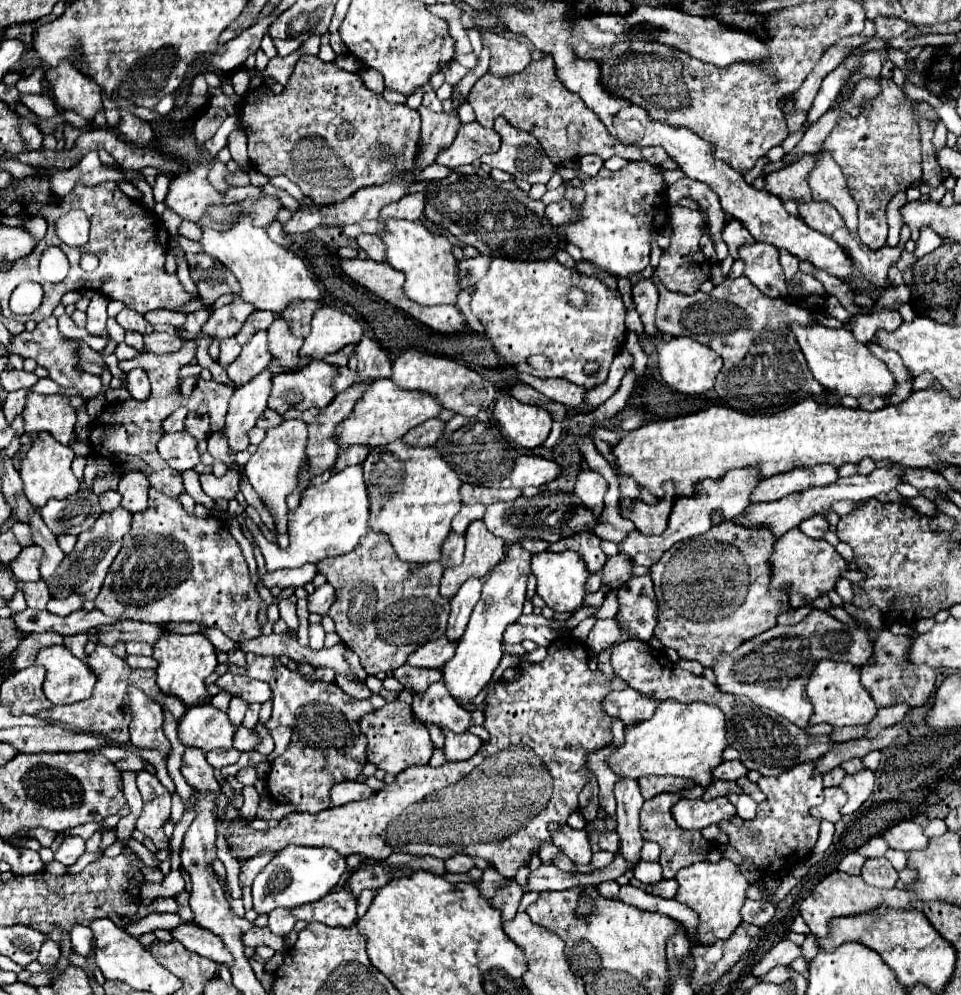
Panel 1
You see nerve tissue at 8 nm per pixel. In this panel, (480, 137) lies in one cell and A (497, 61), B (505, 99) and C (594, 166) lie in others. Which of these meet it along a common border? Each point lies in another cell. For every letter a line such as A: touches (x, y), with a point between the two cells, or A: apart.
A: apart
B: touches (483, 125)
C: apart

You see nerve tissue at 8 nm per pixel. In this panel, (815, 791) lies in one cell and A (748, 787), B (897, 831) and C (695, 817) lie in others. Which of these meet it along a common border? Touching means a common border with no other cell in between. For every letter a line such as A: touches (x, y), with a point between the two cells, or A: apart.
A: touches (762, 791)
B: apart
C: touches (726, 819)

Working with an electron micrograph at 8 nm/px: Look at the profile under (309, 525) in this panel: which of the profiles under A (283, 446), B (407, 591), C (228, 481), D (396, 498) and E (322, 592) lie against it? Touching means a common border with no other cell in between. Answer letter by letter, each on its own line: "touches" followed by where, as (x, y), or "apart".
A: touches (287, 521)
B: touches (344, 553)
C: apart
D: touches (367, 496)
E: apart

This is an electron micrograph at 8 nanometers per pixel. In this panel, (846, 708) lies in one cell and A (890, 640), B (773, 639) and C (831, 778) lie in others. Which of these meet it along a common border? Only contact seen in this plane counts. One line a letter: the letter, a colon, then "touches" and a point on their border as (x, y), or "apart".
A: touches (867, 689)
B: touches (810, 674)
C: apart

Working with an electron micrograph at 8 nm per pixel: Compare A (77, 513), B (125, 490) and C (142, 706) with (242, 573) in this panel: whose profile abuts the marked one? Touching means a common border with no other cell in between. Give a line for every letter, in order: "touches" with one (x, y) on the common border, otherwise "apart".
A: apart
B: touches (147, 503)
C: apart

